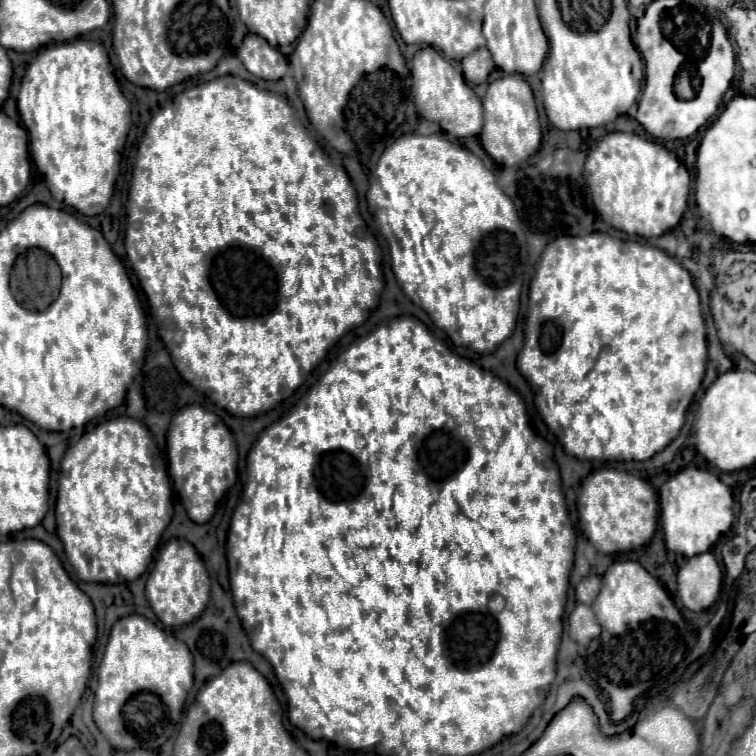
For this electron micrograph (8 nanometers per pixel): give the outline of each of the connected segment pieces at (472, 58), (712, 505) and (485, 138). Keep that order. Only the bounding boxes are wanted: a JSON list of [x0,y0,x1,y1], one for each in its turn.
[[461,47,495,85],[659,467,733,557],[479,75,541,167]]

